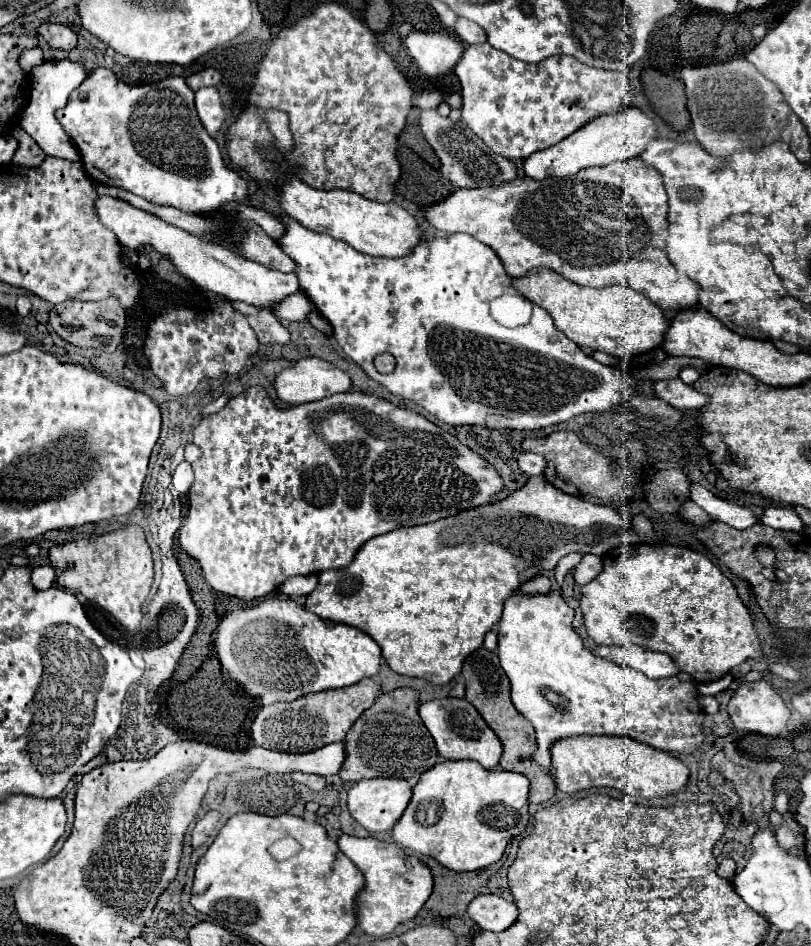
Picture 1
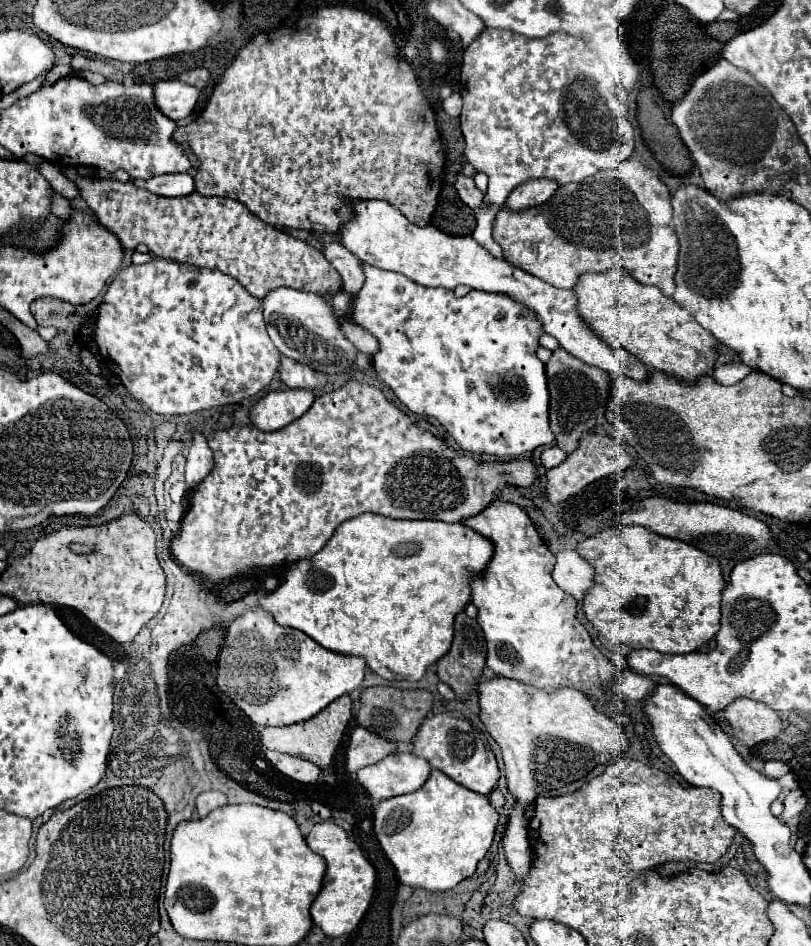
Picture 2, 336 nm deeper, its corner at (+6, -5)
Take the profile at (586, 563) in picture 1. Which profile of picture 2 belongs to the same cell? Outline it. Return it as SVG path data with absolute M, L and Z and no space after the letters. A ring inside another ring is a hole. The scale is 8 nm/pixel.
M560 551L556 559L558 561L552 571L554 581L558 583L560 589L570 593L574 599L582 601L584 591L590 587L594 577L592 565L586 559L582 559L576 551Z

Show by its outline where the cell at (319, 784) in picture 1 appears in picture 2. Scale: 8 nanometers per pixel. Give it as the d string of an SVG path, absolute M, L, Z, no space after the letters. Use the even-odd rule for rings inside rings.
M264 751L266 759L286 777L298 781L298 783L316 783L318 775L320 775L320 767L316 767L314 763L294 757L294 755L286 755L286 753L278 753L278 751Z

